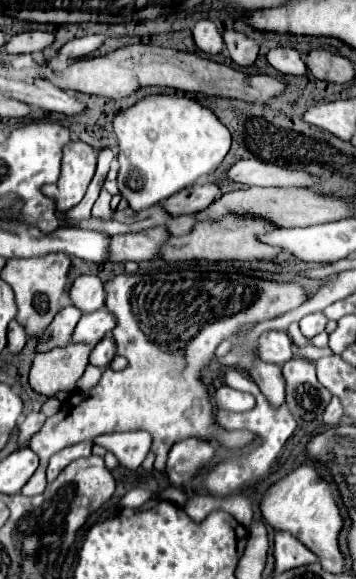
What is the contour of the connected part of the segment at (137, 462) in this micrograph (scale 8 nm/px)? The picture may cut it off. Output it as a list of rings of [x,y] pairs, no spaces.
[[[123,432],[123,434],[103,434],[93,438],[93,444],[99,444],[111,450],[117,460],[127,468],[141,466],[143,458],[151,448],[151,434],[149,432]]]

